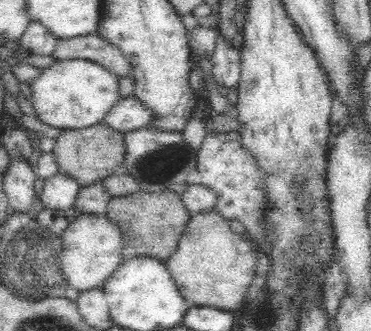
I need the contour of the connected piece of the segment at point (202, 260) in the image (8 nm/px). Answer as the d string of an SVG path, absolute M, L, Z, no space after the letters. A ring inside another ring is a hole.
M215 209L191 216L180 236L178 251L166 261L189 307L202 305L236 311L244 305L246 291L254 281L257 253L248 239L232 232L228 223Z

